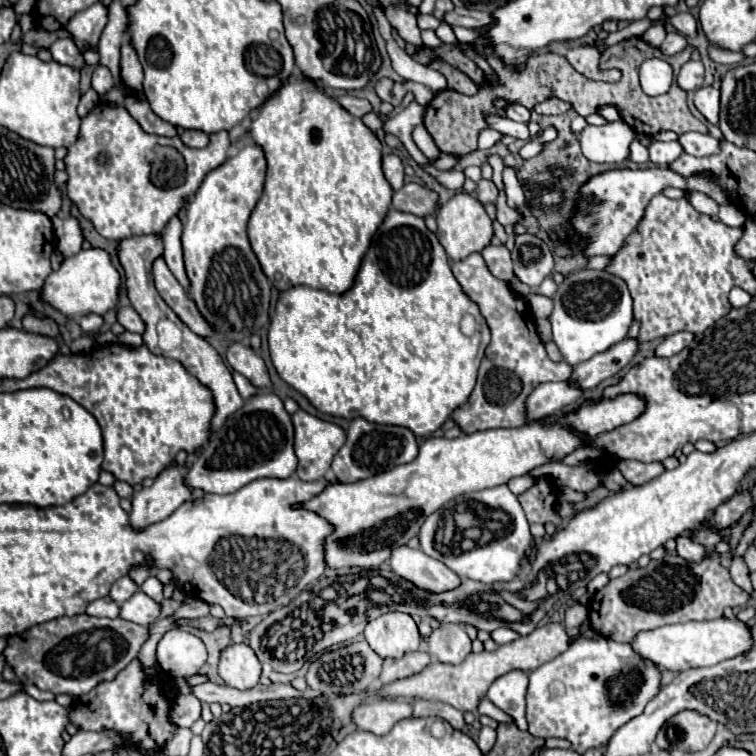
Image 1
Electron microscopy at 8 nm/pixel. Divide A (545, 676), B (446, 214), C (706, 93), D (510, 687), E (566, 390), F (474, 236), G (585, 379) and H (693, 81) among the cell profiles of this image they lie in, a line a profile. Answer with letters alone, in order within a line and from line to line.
A
B F
C
D
E
G
H

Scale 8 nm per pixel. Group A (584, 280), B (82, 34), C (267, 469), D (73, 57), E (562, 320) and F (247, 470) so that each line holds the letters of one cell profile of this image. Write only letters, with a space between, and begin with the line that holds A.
A E
B
C F
D

